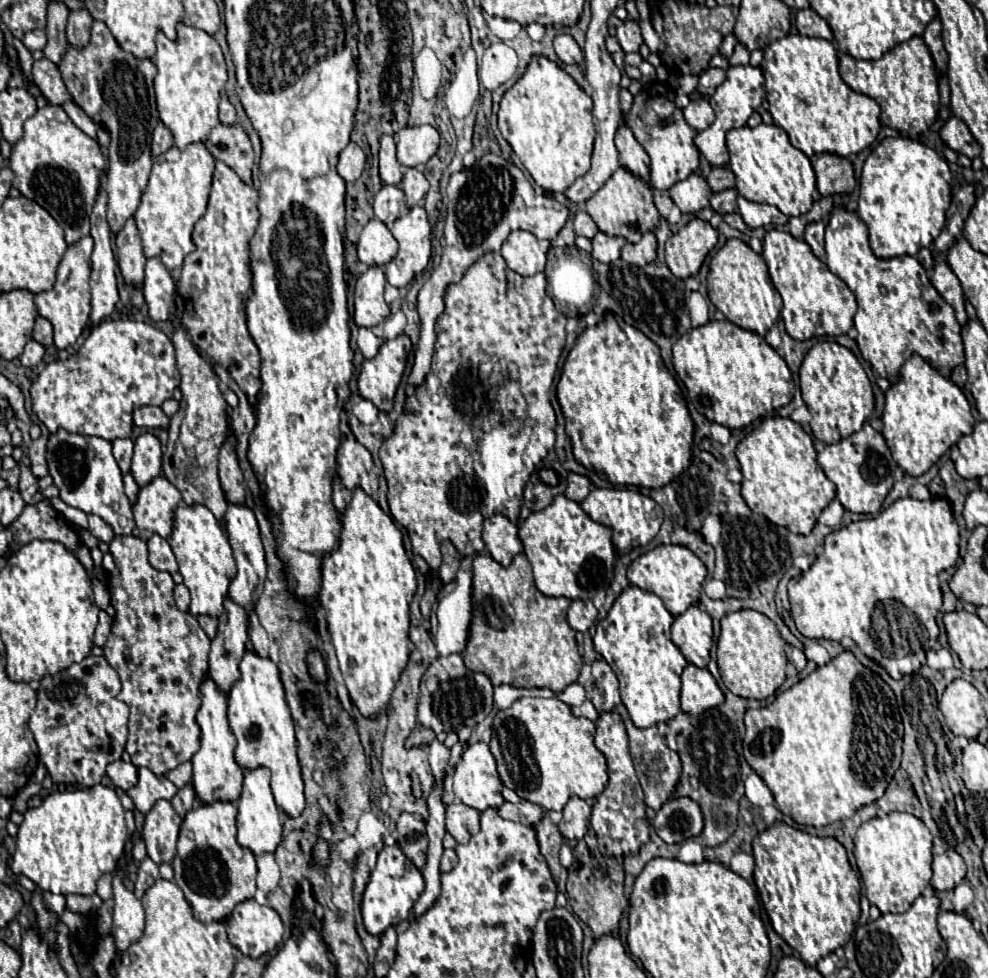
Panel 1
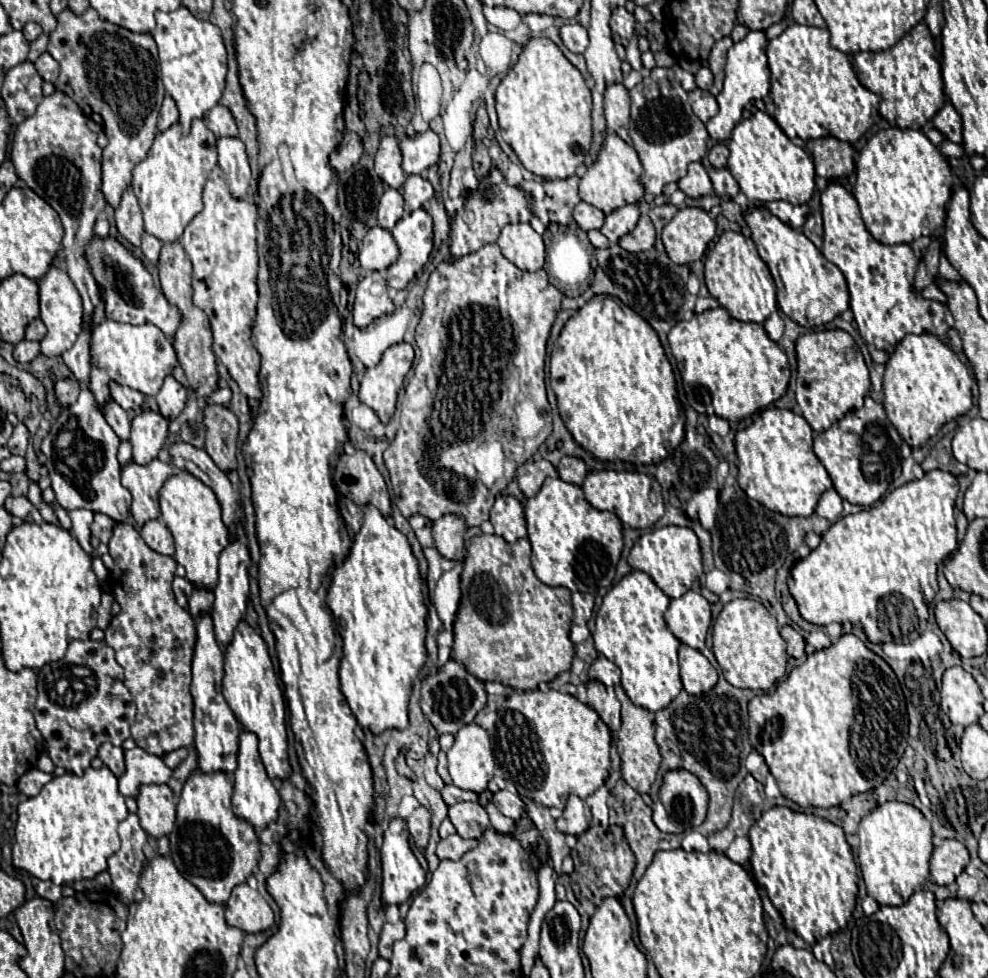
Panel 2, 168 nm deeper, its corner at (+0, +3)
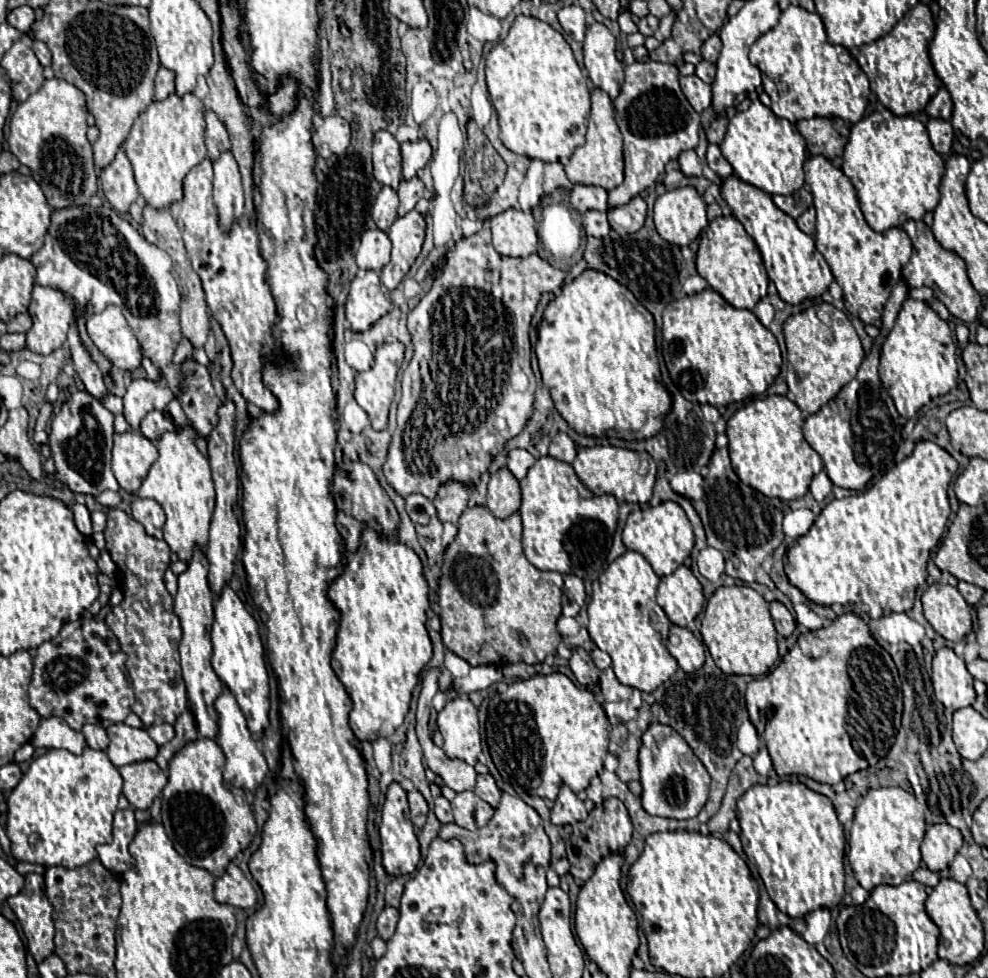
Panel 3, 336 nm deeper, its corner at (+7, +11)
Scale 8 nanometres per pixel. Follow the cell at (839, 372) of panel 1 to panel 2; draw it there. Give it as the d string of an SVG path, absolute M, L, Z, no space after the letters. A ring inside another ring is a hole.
M824 329L804 333L796 339L797 377L796 403L802 409L804 419L816 433L826 431L832 423L842 419L850 409L860 409L864 397L870 391L870 377L864 357L850 337L842 329Z

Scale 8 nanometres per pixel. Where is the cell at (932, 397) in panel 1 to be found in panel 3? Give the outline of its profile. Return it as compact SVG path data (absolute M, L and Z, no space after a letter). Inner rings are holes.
M907 299L881 347L881 383L901 417L911 419L935 397L957 387L957 349L947 323L923 301Z

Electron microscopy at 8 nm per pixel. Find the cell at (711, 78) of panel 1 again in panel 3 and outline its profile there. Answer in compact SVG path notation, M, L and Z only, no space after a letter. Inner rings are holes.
M699 61L697 67L695 67L695 75L699 79L703 79L705 83L713 83L713 79L715 79L715 65L709 63L709 61Z

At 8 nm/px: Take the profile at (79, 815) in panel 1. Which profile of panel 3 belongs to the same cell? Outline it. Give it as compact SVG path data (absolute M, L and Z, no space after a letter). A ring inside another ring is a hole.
M49 749L45 755L37 757L25 771L19 785L7 799L7 837L11 839L11 853L19 861L37 863L45 867L79 867L97 859L97 845L111 841L113 813L117 811L117 801L121 795L123 779L119 771L109 763L105 751L85 749L81 755L73 755L67 749Z

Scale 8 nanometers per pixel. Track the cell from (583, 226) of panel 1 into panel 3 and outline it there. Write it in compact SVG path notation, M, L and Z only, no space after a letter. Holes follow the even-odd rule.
M575 185L571 191L571 207L579 213L585 211L607 211L607 191L601 187L587 187L587 185Z

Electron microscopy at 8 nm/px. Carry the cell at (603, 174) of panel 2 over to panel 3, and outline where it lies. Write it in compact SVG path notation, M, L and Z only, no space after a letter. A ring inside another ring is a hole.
M593 89L591 91L591 117L589 117L585 143L573 151L569 163L565 165L565 173L569 181L575 185L595 185L595 187L603 187L605 191L611 191L623 183L623 167L625 167L623 165L623 139L615 123L615 111L613 111L611 99L603 91Z

